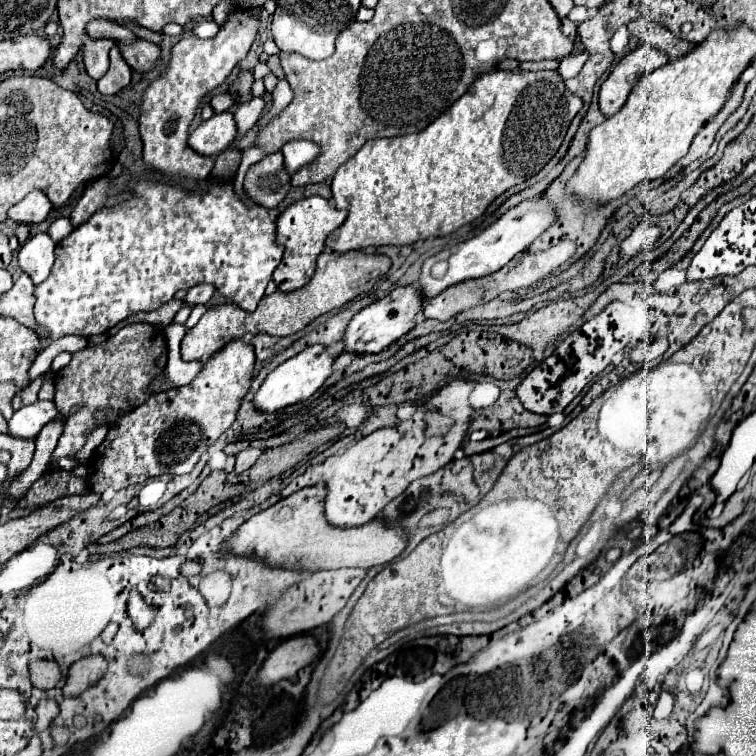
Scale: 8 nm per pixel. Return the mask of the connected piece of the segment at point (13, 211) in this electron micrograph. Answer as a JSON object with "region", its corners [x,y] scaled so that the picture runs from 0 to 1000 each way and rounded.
{"region":[[[44,251],[28,267],[12,275],[12,288],[22,296],[52,296],[65,286],[67,275],[67,265],[54,251]]]}

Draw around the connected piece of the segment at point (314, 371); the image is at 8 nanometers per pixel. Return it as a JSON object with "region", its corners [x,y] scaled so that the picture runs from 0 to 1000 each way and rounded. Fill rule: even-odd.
{"region":[[[417,455],[417,458],[406,458],[401,466],[396,466],[393,471],[382,474],[380,479],[369,481],[348,505],[348,511],[343,513],[343,519],[337,521],[337,537],[345,545],[366,545],[382,534],[406,529],[414,519],[419,519],[427,505],[438,497],[440,492],[440,481],[443,481],[443,471],[435,468],[433,458]]]}

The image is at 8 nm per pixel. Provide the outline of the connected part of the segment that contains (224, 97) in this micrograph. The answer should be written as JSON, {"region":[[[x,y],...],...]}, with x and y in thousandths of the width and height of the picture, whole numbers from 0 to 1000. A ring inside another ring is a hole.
{"region":[[[300,122],[279,130],[279,143],[282,143],[287,151],[290,151],[290,148],[295,148],[295,146],[303,146],[308,138],[311,138],[311,132],[308,132],[308,127],[306,127],[306,124],[300,124]]]}

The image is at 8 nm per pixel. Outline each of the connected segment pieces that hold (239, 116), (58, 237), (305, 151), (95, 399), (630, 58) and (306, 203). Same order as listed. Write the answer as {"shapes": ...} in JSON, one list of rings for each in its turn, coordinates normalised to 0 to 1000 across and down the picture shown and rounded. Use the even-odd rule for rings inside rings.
{"shapes":[[[[348,127],[332,130],[329,135],[313,140],[313,146],[311,146],[311,161],[313,161],[313,169],[316,169],[313,183],[319,183],[319,180],[321,180],[343,156],[345,156],[351,140],[353,140],[353,138],[351,138]]],[[[75,288],[67,299],[65,299],[65,315],[70,317],[70,320],[81,320],[91,307],[94,307],[94,291],[91,288]]],[[[385,185],[380,190],[374,190],[372,196],[374,206],[377,206],[377,222],[382,230],[393,228],[393,222],[398,222],[398,217],[409,217],[417,212],[417,206],[422,204],[422,196],[406,185]]],[[[192,426],[168,429],[152,444],[142,447],[131,458],[115,458],[99,466],[94,481],[73,495],[70,532],[78,540],[78,545],[86,550],[86,571],[78,579],[75,595],[70,598],[67,619],[70,622],[75,619],[73,616],[75,606],[97,603],[112,587],[115,571],[128,563],[123,558],[126,542],[131,540],[144,542],[142,563],[149,563],[157,556],[157,550],[168,548],[173,540],[181,540],[197,526],[194,511],[218,492],[218,484],[221,484],[221,455],[216,439]],[[104,532],[112,532],[112,540],[107,540],[97,550],[89,550],[91,542]]],[[[853,58],[843,66],[832,69],[821,77],[821,82],[811,90],[806,103],[795,111],[792,119],[792,140],[800,153],[813,151],[835,124],[837,114],[845,108],[848,101],[858,98],[866,90],[874,90],[885,82],[880,69],[866,63],[856,63]]],[[[411,259],[403,265],[396,265],[385,270],[369,288],[366,288],[366,320],[377,325],[377,336],[372,341],[372,349],[361,360],[361,370],[369,384],[385,386],[401,381],[414,360],[417,360],[417,347],[419,339],[427,333],[430,315],[446,304],[459,288],[456,278],[446,278],[435,265],[425,259]]]]}

